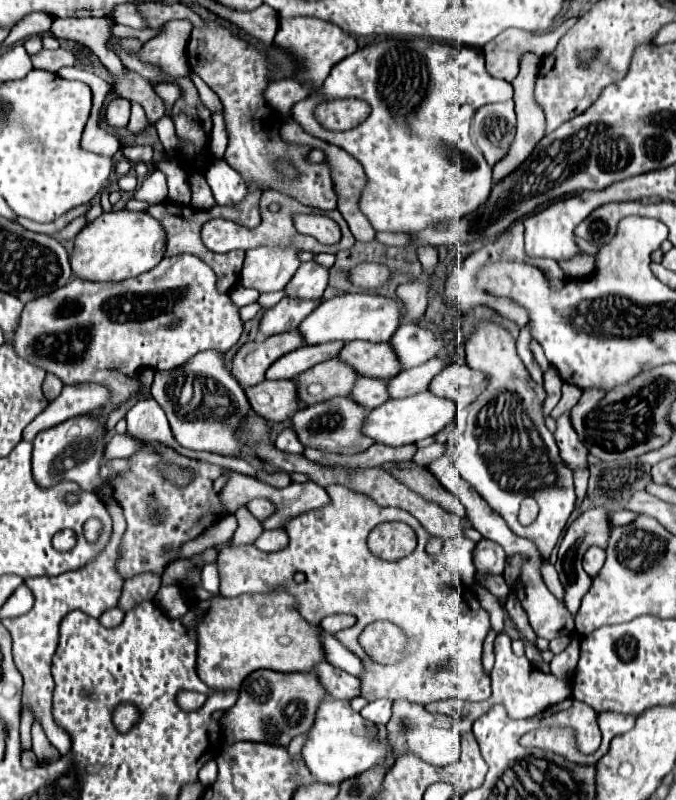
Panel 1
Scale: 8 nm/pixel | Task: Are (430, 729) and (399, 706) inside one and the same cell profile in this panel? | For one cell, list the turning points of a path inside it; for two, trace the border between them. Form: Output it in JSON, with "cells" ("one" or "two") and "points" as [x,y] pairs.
{"cells":"one","points":[[416,720]]}

